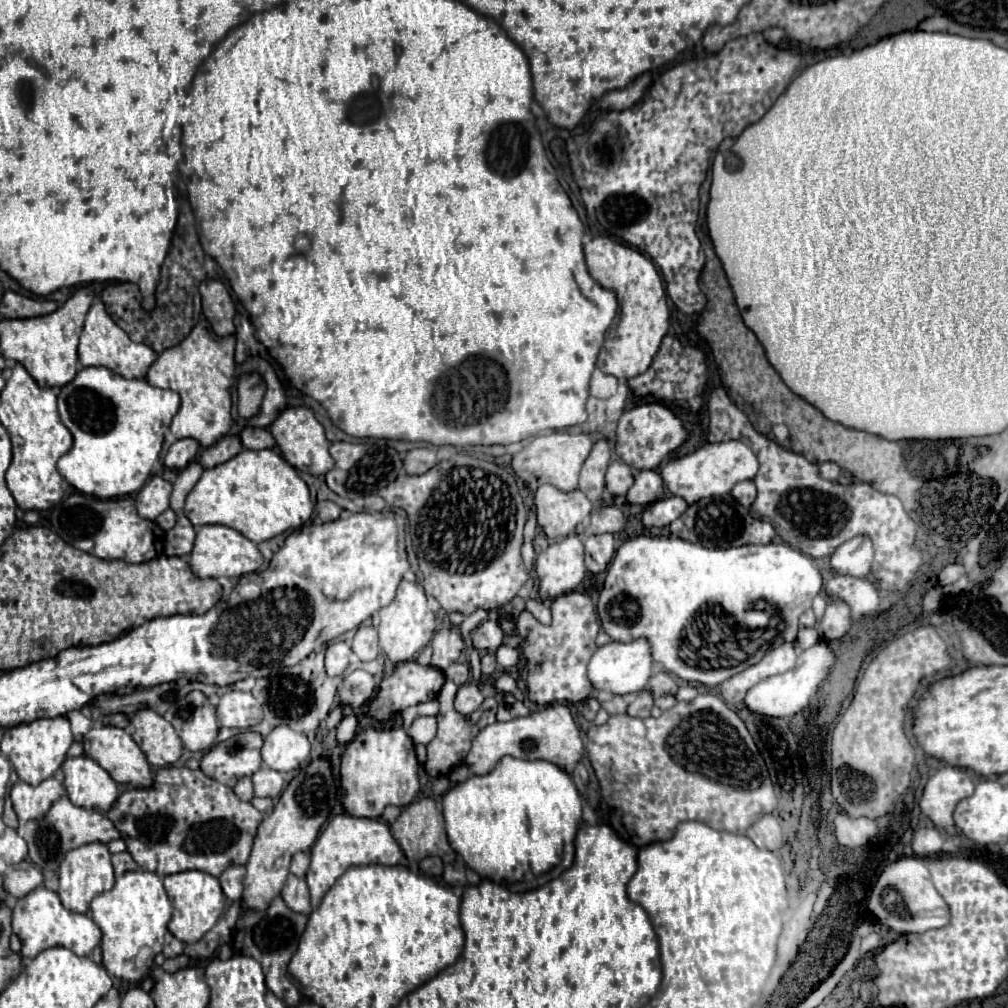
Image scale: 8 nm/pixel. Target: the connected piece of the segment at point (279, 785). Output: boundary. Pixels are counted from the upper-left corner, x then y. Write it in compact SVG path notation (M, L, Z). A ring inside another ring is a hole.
M263 766L259 768L259 772L253 774L253 786L255 786L255 796L279 798L279 794L285 788L285 778L281 772L271 770L269 766Z

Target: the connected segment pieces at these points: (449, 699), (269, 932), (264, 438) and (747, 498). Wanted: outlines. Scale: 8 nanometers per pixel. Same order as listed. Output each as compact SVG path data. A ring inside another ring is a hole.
M447 680L437 696L439 700L439 714L437 724L439 732L435 740L427 744L427 762L425 770L431 778L449 774L457 764L461 764L471 748L471 724L453 708L457 686L455 682Z
M275 898L265 912L245 912L237 922L233 934L233 952L259 960L267 988L279 998L285 996L283 978L287 976L287 964L297 950L305 924L307 924L307 916L291 912L291 908L287 908L287 904L281 898Z
M247 426L247 428L241 430L239 438L241 438L243 448L247 448L247 450L263 450L263 448L273 448L275 446L275 440L273 440L271 432L265 430L265 428Z
M743 480L743 482L739 482L739 484L735 484L735 486L733 486L731 494L733 494L733 498L735 498L741 506L749 508L749 506L753 504L755 496L757 496L757 490L755 490L753 480Z

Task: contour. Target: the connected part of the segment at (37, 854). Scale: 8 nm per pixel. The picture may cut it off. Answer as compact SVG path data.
M63 796L61 800L57 800L49 812L43 818L37 820L29 820L23 826L23 838L29 846L29 858L45 872L57 872L61 860L65 858L65 854L77 846L83 844L91 844L91 842L103 842L107 844L109 840L119 838L121 834L117 832L117 828L107 820L107 816L103 816L101 812L95 810L87 810L87 808L79 808L75 804L69 802L67 796Z

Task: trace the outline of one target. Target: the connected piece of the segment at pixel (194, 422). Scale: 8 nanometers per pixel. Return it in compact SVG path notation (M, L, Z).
M201 320L191 334L177 346L167 348L151 364L147 382L159 388L171 388L181 396L181 408L171 422L175 438L195 438L203 448L215 444L231 428L231 384L235 374L235 336L219 338L213 334L211 324Z

